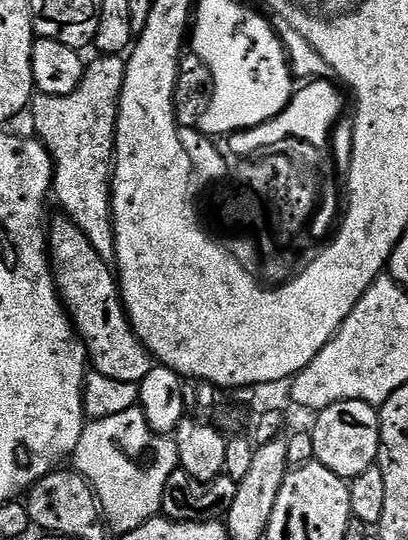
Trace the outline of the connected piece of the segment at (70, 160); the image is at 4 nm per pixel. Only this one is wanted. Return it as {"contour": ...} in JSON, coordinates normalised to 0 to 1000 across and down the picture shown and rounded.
{"contour":[[[243,102],[240,111],[221,111],[211,120],[211,135],[196,152],[196,159],[186,159],[186,167],[176,167],[176,174],[157,174],[154,178],[108,178],[100,174],[86,176],[71,202],[71,213],[83,213],[83,237],[91,257],[103,261],[123,289],[132,294],[132,337],[127,343],[130,369],[142,369],[142,378],[154,394],[169,400],[172,409],[186,419],[196,419],[196,426],[206,433],[206,441],[216,441],[216,448],[225,452],[225,463],[235,463],[235,470],[255,483],[270,485],[279,481],[279,391],[275,389],[275,313],[279,307],[279,243],[289,231],[289,183],[299,172],[304,159],[304,144],[309,143],[309,111],[299,104],[255,104]]]}

